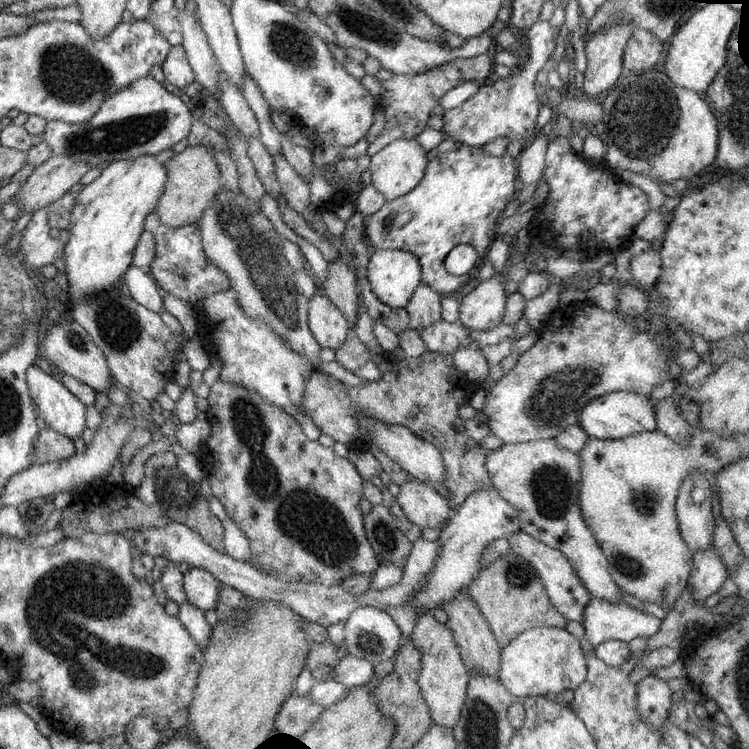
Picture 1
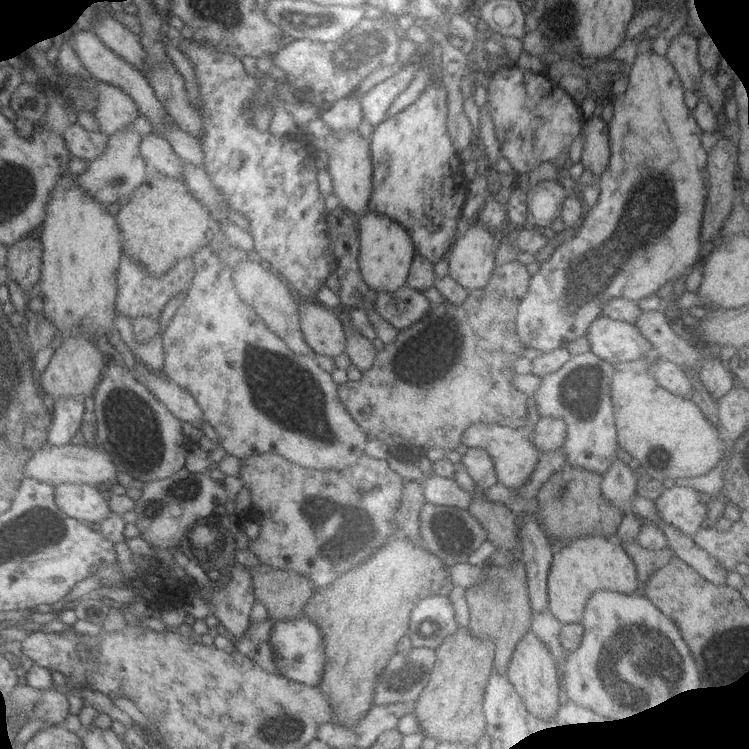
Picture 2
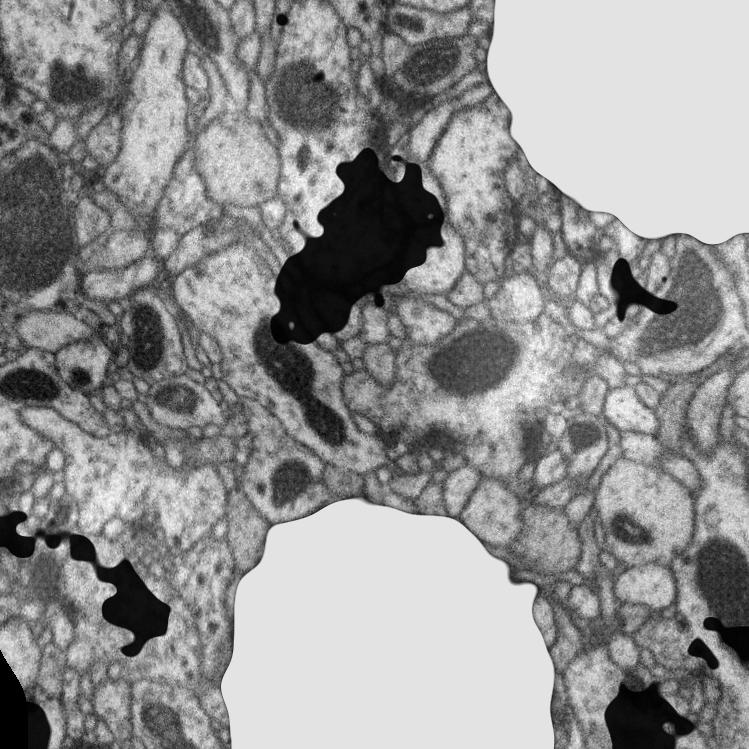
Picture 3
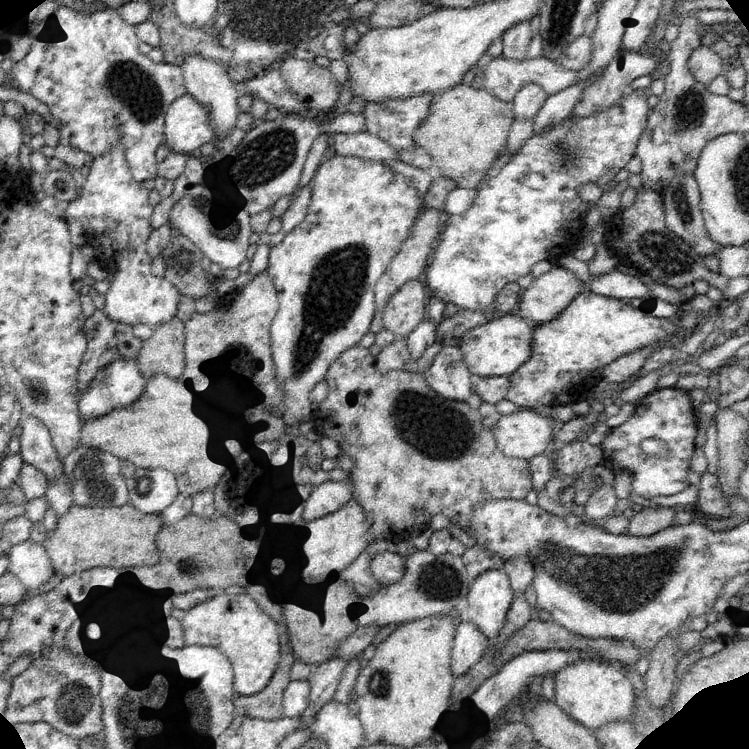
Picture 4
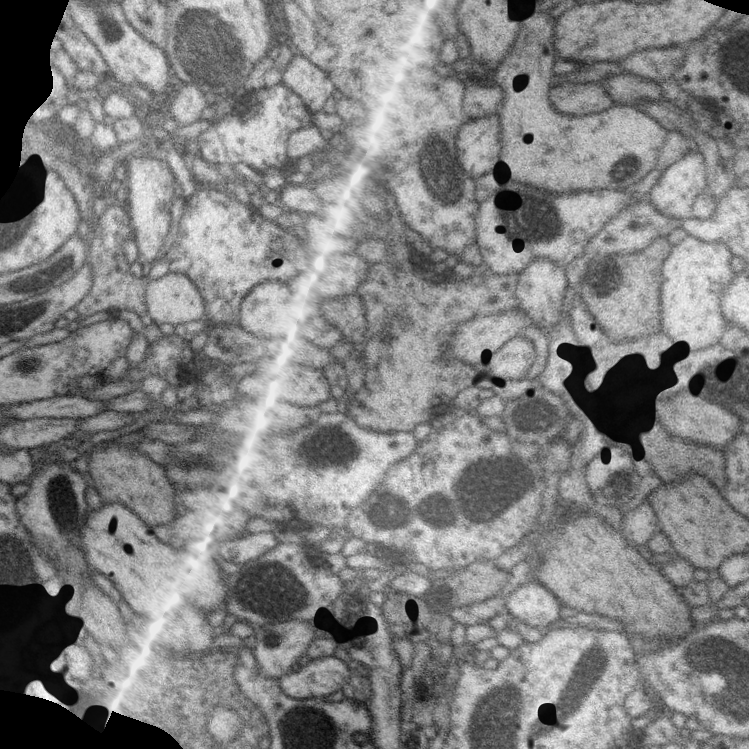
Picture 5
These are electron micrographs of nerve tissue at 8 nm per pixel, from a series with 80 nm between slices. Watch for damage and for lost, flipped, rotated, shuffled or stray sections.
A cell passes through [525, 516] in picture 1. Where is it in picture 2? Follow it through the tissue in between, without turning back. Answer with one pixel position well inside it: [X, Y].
[579, 393]

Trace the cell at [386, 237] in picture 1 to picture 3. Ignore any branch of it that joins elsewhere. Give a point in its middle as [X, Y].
[469, 165]

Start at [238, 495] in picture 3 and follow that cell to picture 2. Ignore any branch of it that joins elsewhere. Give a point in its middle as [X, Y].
[285, 595]

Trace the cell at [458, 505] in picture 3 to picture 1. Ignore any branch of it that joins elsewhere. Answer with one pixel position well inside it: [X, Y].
[422, 504]

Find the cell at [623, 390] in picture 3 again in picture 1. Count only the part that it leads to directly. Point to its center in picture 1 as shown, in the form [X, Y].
[617, 414]

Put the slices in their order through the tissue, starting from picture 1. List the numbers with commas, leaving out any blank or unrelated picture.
1, 5, 2, 4, 3

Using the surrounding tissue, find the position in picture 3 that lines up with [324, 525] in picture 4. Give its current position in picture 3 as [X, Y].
[468, 507]

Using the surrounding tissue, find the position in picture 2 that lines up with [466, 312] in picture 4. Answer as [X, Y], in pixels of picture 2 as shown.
[345, 269]

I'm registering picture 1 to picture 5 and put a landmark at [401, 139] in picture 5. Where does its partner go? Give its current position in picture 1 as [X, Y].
[606, 334]

